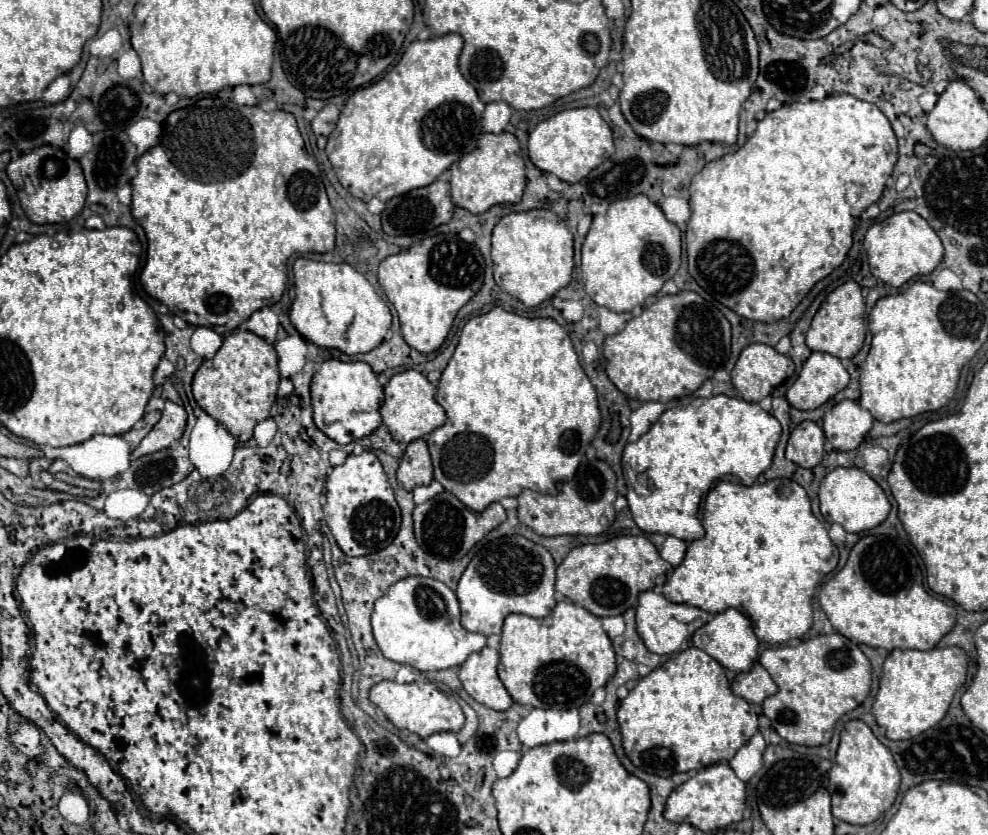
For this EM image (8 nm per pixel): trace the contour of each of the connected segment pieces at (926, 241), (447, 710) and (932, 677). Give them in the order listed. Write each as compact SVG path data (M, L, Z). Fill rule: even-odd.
M914 211L894 213L892 217L874 223L866 231L862 245L868 255L870 273L892 287L902 287L908 279L916 275L932 273L944 255L944 247L936 231Z
M380 681L378 685L372 687L370 701L390 719L394 727L416 733L422 739L426 739L432 733L440 733L440 731L456 733L464 725L464 713L456 697L440 691L430 681L420 681L420 683L416 681L416 683L406 683L406 685L400 685L396 681Z
M936 647L930 651L894 649L884 661L880 689L872 705L878 725L886 729L886 737L892 741L912 739L938 725L946 715L954 693L966 681L966 667L968 655L960 647Z

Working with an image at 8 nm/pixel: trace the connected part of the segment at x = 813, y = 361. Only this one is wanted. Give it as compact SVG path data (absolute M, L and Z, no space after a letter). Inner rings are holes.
M814 351L804 361L798 379L786 393L786 399L796 409L816 409L842 391L848 381L850 375L838 357Z

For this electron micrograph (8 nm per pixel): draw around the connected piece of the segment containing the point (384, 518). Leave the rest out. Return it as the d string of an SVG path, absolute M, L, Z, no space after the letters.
M372 451L348 455L344 465L334 467L328 473L324 513L338 547L350 557L370 555L392 543L400 529L400 507L394 499L388 477L382 471L382 463Z

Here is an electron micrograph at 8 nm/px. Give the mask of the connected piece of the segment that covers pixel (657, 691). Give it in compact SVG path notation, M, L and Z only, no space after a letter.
M688 647L676 653L650 675L642 677L628 697L618 703L616 719L620 725L626 757L638 769L664 777L672 777L674 773L682 771L700 771L718 761L730 761L736 751L746 745L754 733L758 733L758 715L754 705L732 695L724 667L698 647Z

